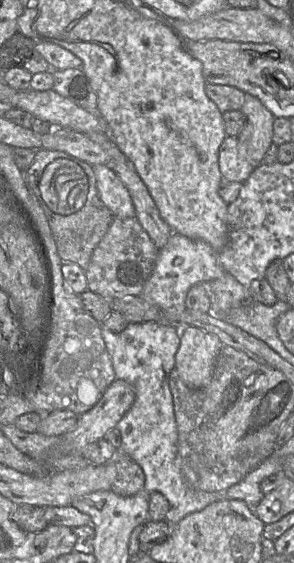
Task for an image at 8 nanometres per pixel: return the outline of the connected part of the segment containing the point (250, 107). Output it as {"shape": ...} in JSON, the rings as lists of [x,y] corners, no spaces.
{"shape":[[[250,94],[245,95],[245,102],[241,108],[245,116],[245,124],[237,136],[238,148],[254,166],[263,163],[263,158],[273,144],[273,123],[275,116]]]}

